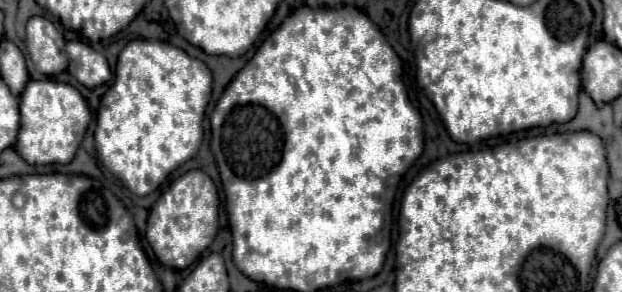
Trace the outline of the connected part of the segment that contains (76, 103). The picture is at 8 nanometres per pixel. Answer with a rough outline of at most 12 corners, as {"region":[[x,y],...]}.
{"region":[[30,80],[16,152],[68,164],[90,122],[82,94]]}

